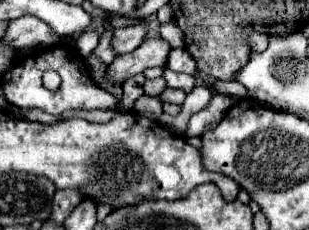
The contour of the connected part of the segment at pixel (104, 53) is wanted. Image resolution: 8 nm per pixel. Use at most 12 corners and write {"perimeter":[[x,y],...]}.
{"perimeter":[[100,37],[98,47],[92,51],[102,63],[110,63],[110,39]]}

